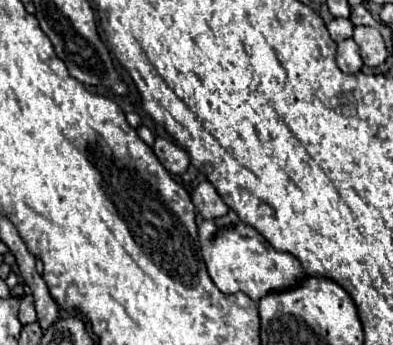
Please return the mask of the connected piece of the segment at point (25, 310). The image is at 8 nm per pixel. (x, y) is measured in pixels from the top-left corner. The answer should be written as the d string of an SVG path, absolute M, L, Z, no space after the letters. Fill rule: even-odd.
M24 294L24 296L22 296L18 320L20 320L22 324L36 322L36 310L34 310L34 298L32 298L32 294Z

